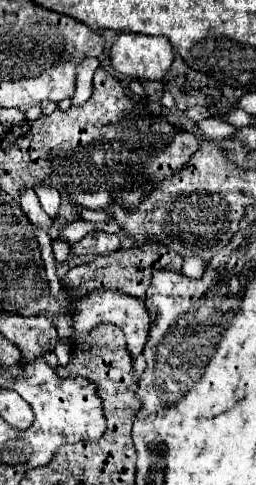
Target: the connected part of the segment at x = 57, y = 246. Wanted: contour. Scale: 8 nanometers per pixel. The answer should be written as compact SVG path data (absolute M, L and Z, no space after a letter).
M60 238L52 240L52 250L54 250L54 257L58 262L64 262L70 256L70 244L66 244Z

